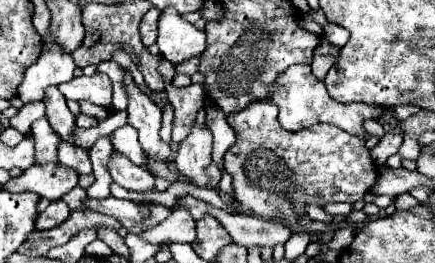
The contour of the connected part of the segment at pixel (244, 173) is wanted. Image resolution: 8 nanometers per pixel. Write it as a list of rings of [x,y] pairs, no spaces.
[[[253,101],[243,111],[227,115],[227,121],[237,135],[237,143],[225,153],[225,171],[233,179],[235,201],[249,215],[263,219],[279,219],[287,223],[293,231],[299,231],[301,227],[297,225],[295,215],[305,215],[307,203],[315,203],[319,207],[337,201],[355,203],[373,187],[377,179],[377,167],[373,167],[371,163],[365,141],[361,137],[345,133],[335,125],[319,123],[297,133],[281,129],[277,121],[277,107],[269,101]]]

